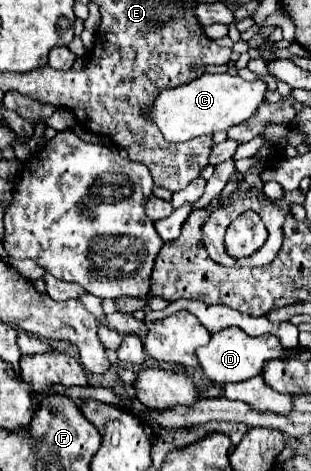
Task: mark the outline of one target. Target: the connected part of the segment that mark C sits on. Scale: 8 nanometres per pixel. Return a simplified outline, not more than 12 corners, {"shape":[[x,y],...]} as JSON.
{"shape":[[204,74],[160,92],[168,142],[226,132],[264,102],[264,80]]}

